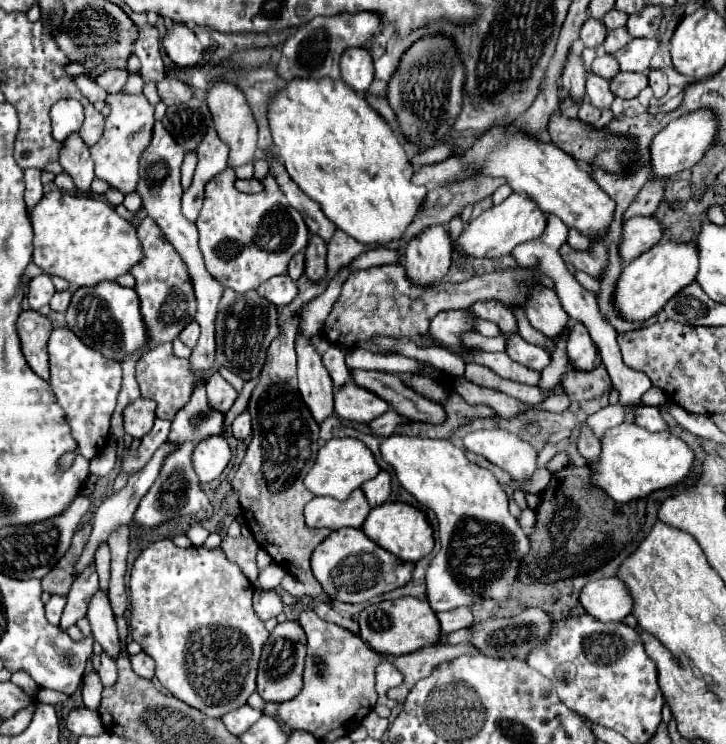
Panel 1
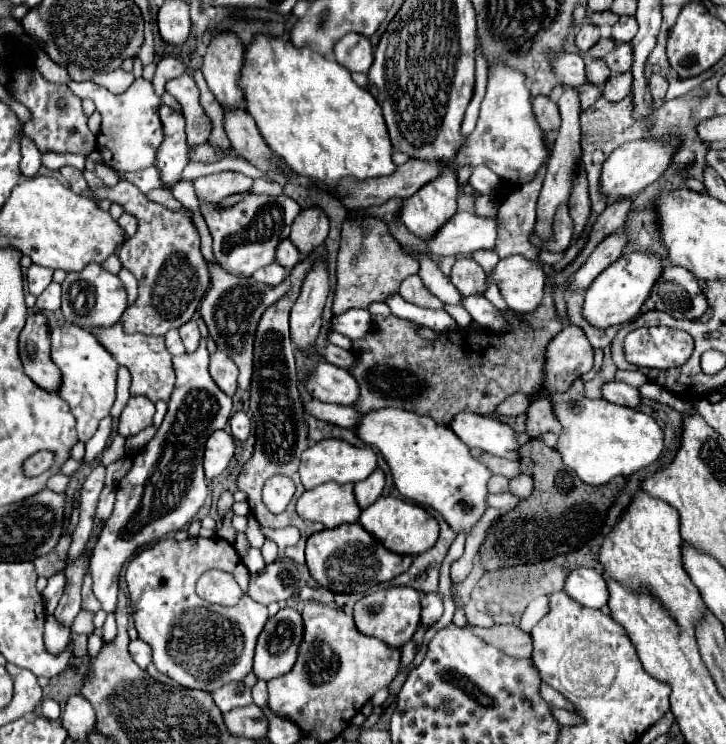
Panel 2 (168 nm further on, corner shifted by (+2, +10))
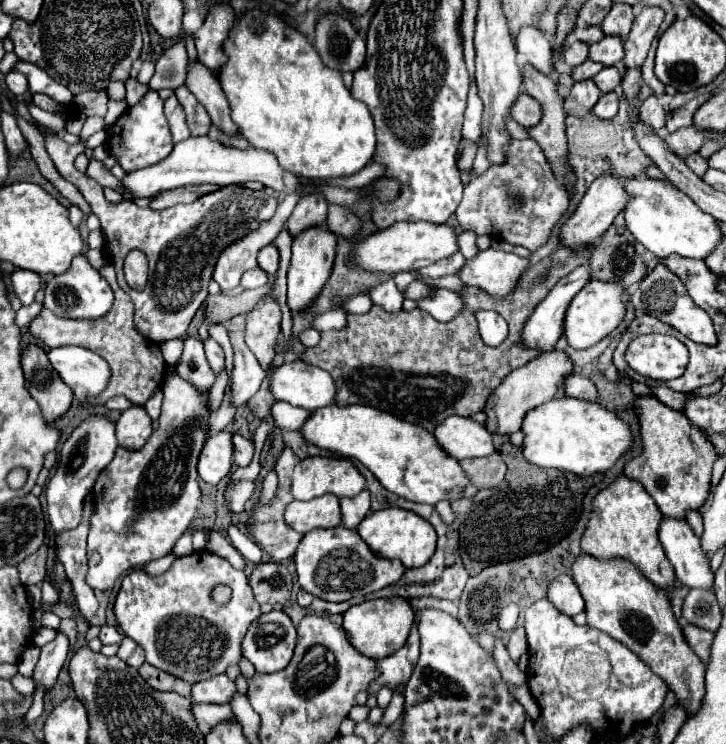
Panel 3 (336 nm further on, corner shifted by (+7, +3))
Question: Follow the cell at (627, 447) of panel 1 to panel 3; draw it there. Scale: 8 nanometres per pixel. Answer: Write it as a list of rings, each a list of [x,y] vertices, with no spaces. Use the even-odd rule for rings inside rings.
[[[556,398],[526,412],[522,422],[524,444],[522,454],[530,464],[542,468],[560,468],[580,476],[604,472],[628,452],[632,434],[614,412],[598,406],[596,402],[584,402],[576,398]]]

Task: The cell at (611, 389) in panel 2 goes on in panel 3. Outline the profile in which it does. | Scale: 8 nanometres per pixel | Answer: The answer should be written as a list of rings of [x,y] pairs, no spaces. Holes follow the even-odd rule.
[[[574,370],[570,372],[564,380],[564,392],[566,396],[572,396],[572,398],[580,398],[580,400],[596,400],[598,394],[596,394],[596,386],[590,382],[590,378],[582,376],[580,370]]]

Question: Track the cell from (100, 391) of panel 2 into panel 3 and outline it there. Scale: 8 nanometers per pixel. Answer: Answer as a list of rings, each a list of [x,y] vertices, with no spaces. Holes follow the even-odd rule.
[[[80,346],[52,348],[48,350],[48,360],[82,404],[88,404],[88,396],[100,394],[108,384],[110,368],[106,360],[90,350]]]

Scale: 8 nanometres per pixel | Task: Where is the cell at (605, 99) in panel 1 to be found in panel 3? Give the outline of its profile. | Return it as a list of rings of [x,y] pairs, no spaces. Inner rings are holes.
[[[520,28],[516,36],[516,50],[524,54],[526,62],[530,62],[536,70],[552,76],[552,44],[538,28]]]

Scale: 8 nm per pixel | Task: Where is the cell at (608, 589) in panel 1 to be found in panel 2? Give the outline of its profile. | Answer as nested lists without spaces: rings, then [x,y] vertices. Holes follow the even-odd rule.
[[[579,567],[569,573],[565,581],[565,593],[577,603],[591,609],[601,609],[609,603],[609,589],[605,577],[599,571],[587,567]]]

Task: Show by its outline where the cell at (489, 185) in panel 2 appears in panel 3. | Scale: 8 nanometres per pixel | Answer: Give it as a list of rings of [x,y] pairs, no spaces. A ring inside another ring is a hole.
[[[478,140],[478,152],[476,152],[476,158],[474,158],[474,172],[476,174],[480,174],[480,172],[484,172],[484,168],[488,168],[490,164],[488,164],[488,150],[486,150],[486,146]]]

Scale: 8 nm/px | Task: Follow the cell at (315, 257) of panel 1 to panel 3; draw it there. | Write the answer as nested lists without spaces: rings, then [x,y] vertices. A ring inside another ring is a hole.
[[[302,196],[292,216],[288,218],[290,234],[296,236],[304,228],[320,226],[322,222],[326,222],[326,212],[328,212],[328,202],[324,200],[324,196]]]

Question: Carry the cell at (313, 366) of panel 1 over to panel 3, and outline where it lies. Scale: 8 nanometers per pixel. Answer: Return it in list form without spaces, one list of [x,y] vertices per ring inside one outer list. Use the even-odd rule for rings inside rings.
[[[322,224],[320,228],[306,228],[292,242],[292,262],[288,268],[288,306],[290,310],[302,310],[312,304],[326,280],[330,278],[336,254],[336,234],[328,232]]]

